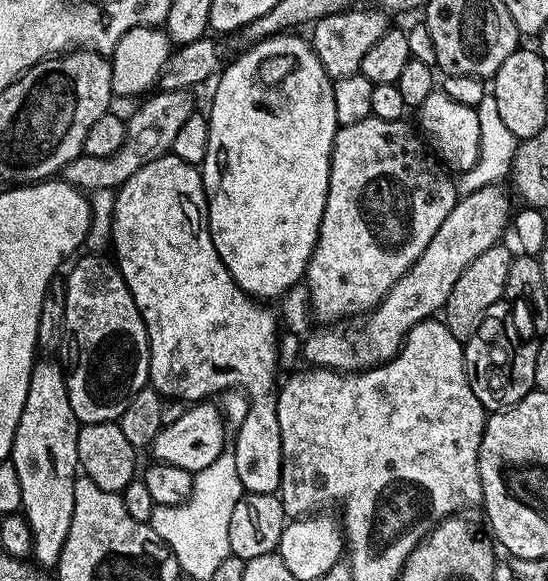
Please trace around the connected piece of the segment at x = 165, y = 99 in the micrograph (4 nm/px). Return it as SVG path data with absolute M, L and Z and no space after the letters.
M189 90L182 91L156 91L151 95L145 96L139 102L140 105L129 116L126 121L126 139L114 155L86 155L81 153L62 170L62 180L70 183L75 189L84 190L85 194L91 195L103 189L117 190L121 185L134 175L146 163L154 163L154 159L164 157L172 152L172 144L178 135L178 130L182 128L182 123L190 119L194 111L192 105L193 94Z

